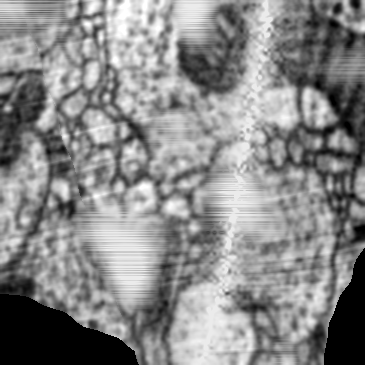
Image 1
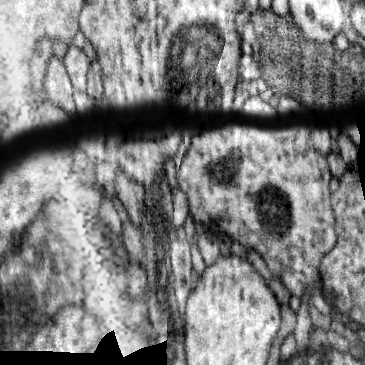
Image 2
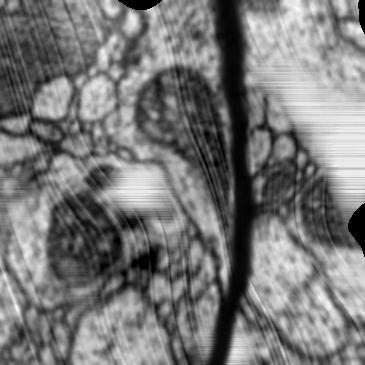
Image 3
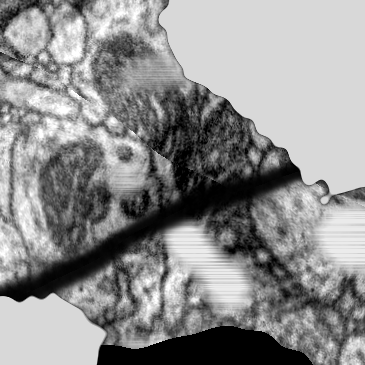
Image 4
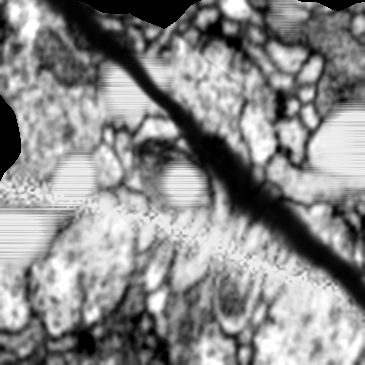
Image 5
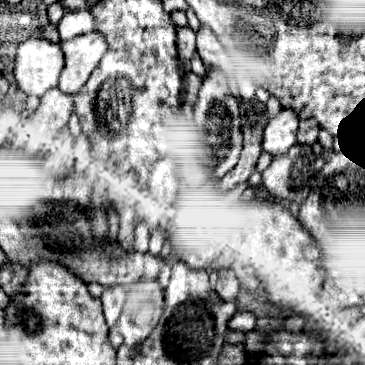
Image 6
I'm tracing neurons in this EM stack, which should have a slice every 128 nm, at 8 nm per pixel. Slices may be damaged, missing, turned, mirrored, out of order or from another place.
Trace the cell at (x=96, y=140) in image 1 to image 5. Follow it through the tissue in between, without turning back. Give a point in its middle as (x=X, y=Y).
(x=106, y=170)

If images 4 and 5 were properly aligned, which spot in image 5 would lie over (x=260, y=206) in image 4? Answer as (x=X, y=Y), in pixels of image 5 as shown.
(x=117, y=275)

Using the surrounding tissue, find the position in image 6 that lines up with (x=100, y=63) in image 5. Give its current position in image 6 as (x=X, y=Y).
(x=281, y=43)

